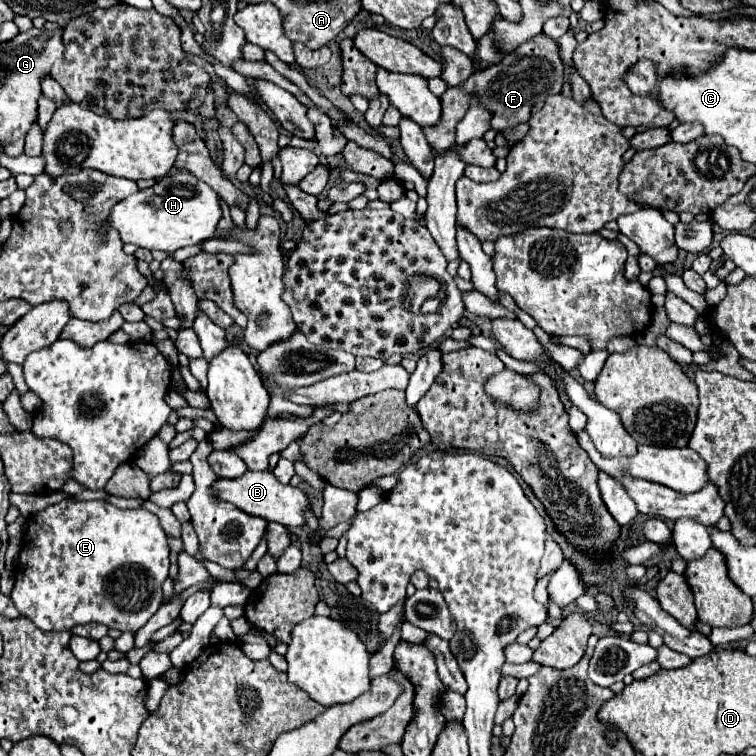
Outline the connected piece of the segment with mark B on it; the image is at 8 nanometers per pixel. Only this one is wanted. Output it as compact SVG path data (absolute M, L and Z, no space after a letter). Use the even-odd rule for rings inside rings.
M247 471L245 475L237 477L237 479L217 479L211 485L211 491L217 499L233 503L235 507L243 509L249 515L265 517L267 521L281 523L285 527L305 525L303 507L309 503L309 499L305 497L305 493L301 489L279 483L271 471Z

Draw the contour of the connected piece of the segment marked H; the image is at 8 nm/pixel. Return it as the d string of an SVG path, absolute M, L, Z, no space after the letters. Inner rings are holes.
M173 171L149 189L141 189L127 199L115 203L105 221L107 227L117 229L123 243L133 243L143 249L161 249L175 253L179 247L195 245L213 237L221 219L217 193L187 171Z

